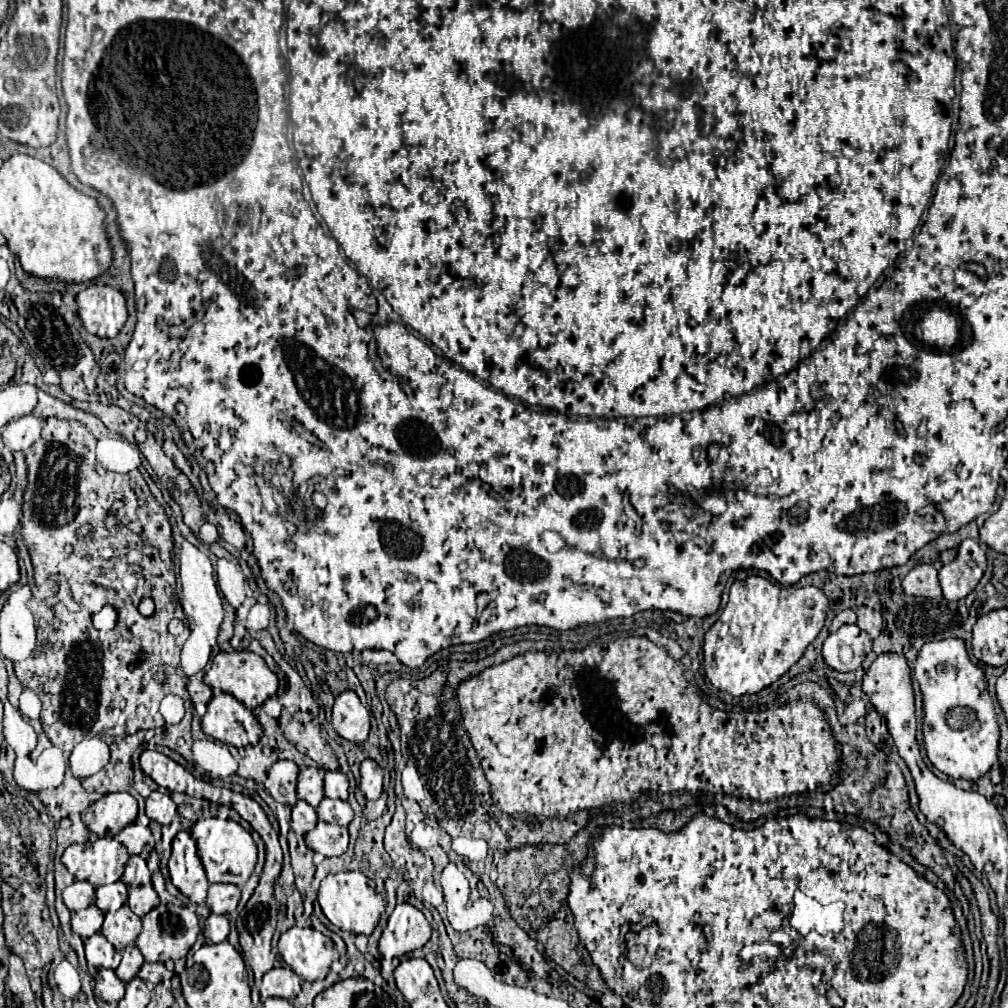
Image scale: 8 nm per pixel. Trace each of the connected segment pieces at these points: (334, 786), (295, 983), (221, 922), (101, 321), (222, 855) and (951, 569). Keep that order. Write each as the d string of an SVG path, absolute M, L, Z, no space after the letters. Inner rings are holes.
M334 770L334 772L326 772L324 776L324 794L328 798L340 798L346 800L348 798L348 778L344 772Z
M288 966L272 968L272 972L266 972L262 978L260 1000L266 1000L270 996L292 1000L298 996L300 984L302 984L302 980L298 978L296 972L292 972L292 968L288 968Z
M210 914L204 922L204 936L218 944L218 942L224 942L226 936L230 932L230 924L228 924L228 918L226 916L218 916L218 914Z
M92 284L76 296L84 328L98 338L114 338L126 324L126 300L112 286Z
M202 818L192 826L192 838L198 844L198 854L208 874L208 882L230 882L244 886L256 866L256 844L248 830L234 820Z
M964 540L958 546L958 556L948 566L942 566L938 576L946 600L966 598L980 582L986 570L986 554L976 540Z

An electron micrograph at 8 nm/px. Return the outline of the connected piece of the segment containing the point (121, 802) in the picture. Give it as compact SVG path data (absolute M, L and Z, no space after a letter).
M114 792L114 794L104 794L98 802L92 802L88 806L88 810L84 812L84 824L96 836L108 838L108 836L116 836L122 828L126 828L128 824L132 824L136 820L136 814L138 814L138 802L136 802L136 798L130 796L128 792Z

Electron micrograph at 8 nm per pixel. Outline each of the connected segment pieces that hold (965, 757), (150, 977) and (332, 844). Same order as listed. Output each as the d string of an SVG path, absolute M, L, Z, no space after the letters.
M946 638L920 648L914 676L924 696L922 734L928 760L950 778L978 780L996 762L1000 738L984 672L970 660L964 640Z
M146 962L140 972L138 972L138 978L146 980L146 982L152 982L152 984L158 984L164 981L164 986L171 987L171 979L174 975L173 971L169 971L164 964L156 962L156 964L150 964Z
M318 822L316 828L306 834L306 846L324 856L340 856L348 848L348 828Z

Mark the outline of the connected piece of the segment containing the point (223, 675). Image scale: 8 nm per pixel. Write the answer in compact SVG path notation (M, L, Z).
M230 650L230 652L218 652L212 660L210 670L204 676L204 682L212 688L212 690L220 690L220 692L228 692L232 696L236 696L246 708L254 710L256 706L262 706L262 702L270 696L276 694L278 688L278 678L276 674L266 666L266 662L248 650Z

